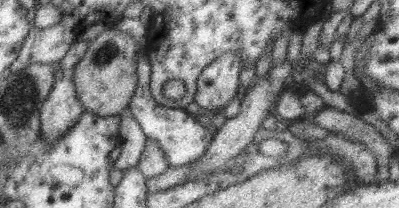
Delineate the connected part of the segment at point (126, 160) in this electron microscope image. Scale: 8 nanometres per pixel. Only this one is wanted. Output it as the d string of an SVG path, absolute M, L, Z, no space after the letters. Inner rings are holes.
M128 107L121 112L118 132L121 138L119 155L112 162L112 166L123 171L137 164L146 141L141 127L134 121Z

